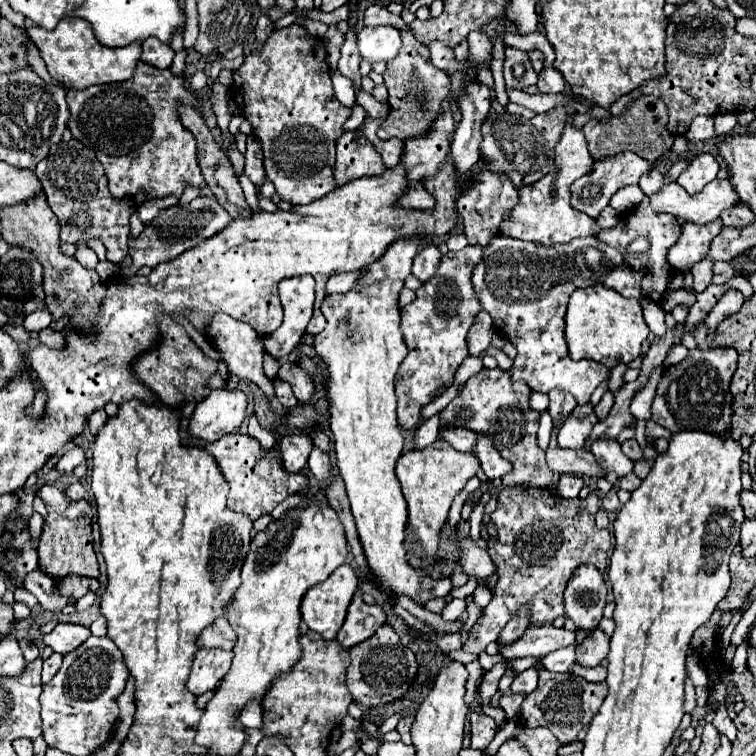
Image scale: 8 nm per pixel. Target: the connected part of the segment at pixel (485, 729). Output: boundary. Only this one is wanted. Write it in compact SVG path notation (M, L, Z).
M472 713L470 723L472 723L472 747L484 751L490 745L490 741L494 739L498 727L496 727L494 719L490 719L482 713Z

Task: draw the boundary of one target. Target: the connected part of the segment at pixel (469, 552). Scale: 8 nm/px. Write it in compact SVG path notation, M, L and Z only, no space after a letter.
M464 541L462 543L462 565L466 575L476 575L480 583L486 583L486 577L494 573L494 561L490 559L490 555L486 553L486 543L480 541Z

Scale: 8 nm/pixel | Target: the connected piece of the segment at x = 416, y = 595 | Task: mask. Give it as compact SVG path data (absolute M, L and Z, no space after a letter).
M422 235L396 239L376 263L364 267L364 277L356 281L352 291L328 295L322 303L328 325L314 337L314 349L326 361L330 375L328 399L336 465L346 483L370 571L380 579L384 589L396 595L408 595L418 605L424 605L432 597L446 597L452 589L448 577L438 585L438 581L422 571L414 571L406 563L404 527L408 511L394 473L394 465L404 447L404 437L396 421L394 381L404 355L408 355L404 335L400 335L398 297L422 239Z

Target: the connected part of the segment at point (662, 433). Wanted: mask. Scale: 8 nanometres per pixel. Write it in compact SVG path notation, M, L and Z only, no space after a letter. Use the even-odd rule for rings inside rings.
M650 419L650 421L646 421L646 437L648 437L650 441L656 441L656 439L660 439L660 437L670 439L670 433L668 433L664 427L656 425L656 423Z

